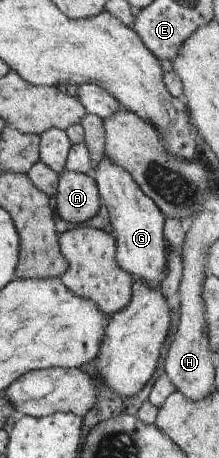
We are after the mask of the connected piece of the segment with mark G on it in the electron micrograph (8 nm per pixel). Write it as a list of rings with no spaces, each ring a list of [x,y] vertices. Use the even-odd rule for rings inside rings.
[[[105,156],[94,172],[94,180],[97,182],[102,203],[107,206],[110,213],[111,224],[113,225],[112,235],[116,241],[116,262],[125,272],[131,275],[134,280],[142,281],[149,287],[159,288],[168,272],[168,258],[165,255],[165,234],[164,224],[167,219],[161,210],[148,198],[141,188],[133,181],[131,174],[124,169],[113,165]]]

